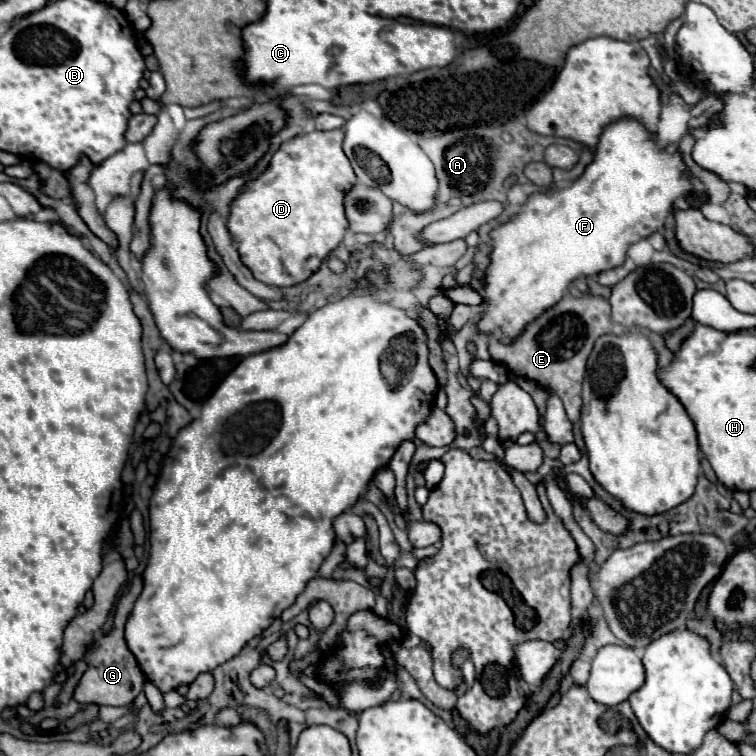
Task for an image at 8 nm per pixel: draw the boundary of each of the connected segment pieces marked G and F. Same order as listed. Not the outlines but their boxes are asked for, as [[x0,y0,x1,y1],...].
[[74,580,144,706],[478,116,694,342]]

